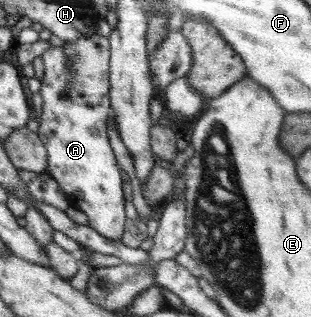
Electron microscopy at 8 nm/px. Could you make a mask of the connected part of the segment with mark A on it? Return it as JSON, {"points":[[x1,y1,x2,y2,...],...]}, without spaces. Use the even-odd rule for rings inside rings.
{"points":[[84,34,78,40,66,41,61,47,50,47,43,54,44,76,40,93,43,99,39,130,37,136,47,150,47,168,45,172,57,181,59,189,65,193,70,206,87,215,88,225,101,236,111,240,121,240,125,228,125,197,123,195,123,178,115,162,113,150,107,138,107,118,109,118,109,97,111,86,109,80,109,41,94,34]]}

